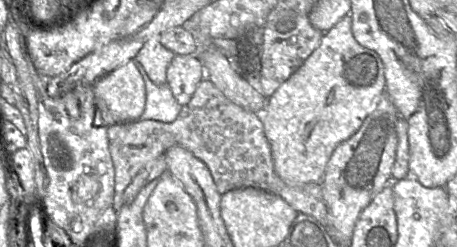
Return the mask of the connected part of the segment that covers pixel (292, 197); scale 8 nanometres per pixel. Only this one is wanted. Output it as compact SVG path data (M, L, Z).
M207 77L198 83L190 101L172 123L139 119L108 126L107 136L115 172L113 206L117 215L124 205L124 191L136 174L170 147L180 145L207 166L221 195L237 188L257 188L281 197L295 211L313 217L326 229L327 208L320 184L285 183L274 170L270 145L258 115L231 102Z

